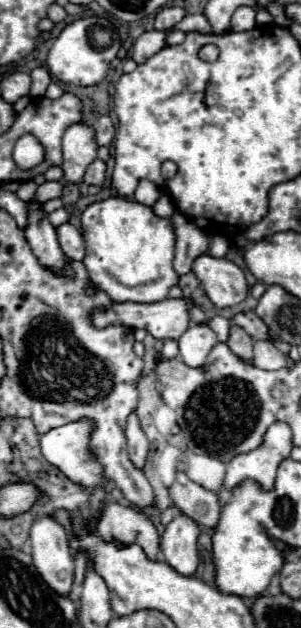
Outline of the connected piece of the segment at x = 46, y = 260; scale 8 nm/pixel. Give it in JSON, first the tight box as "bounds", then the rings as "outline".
{"bounds":[25,200,69,274],"outline":[[[35,200],[27,202],[25,238],[43,266],[49,266],[57,274],[69,274],[69,268],[65,264],[65,254],[61,252],[57,242],[55,228],[47,220],[47,212],[43,210],[43,206]]]}

